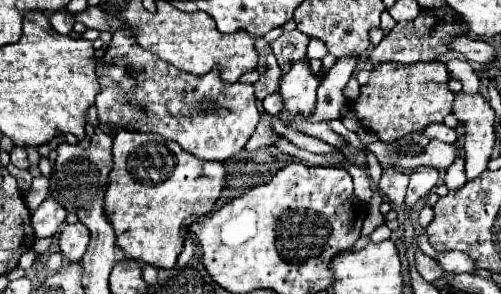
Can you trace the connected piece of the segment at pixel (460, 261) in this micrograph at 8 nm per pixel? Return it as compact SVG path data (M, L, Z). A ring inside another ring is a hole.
M419 236L417 240L419 248L423 250L425 256L433 258L445 272L449 274L461 274L461 272L467 272L467 274L473 274L477 270L477 264L473 258L467 258L463 252L447 251L437 252L435 248L431 248L431 244L427 242L427 236Z

